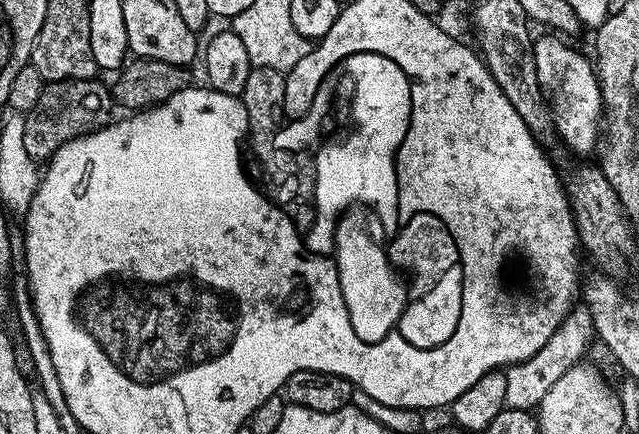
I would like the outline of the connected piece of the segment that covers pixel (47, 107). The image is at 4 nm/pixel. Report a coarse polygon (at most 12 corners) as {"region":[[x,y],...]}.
{"region":[[99,78],[45,82],[25,114],[26,150],[47,161],[113,122]]}

